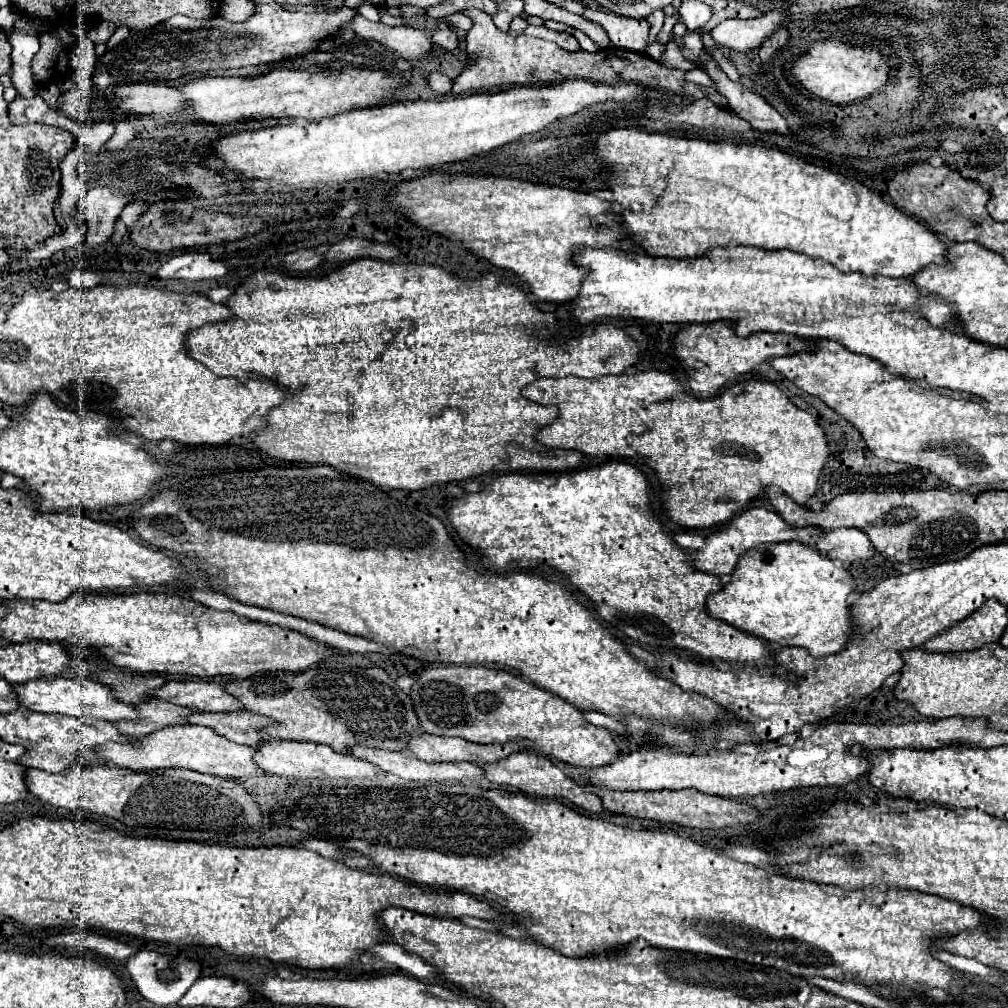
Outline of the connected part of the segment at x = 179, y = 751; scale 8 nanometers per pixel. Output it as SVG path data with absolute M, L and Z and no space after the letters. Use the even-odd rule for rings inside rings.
M186 725L186 727L170 727L166 731L156 731L150 735L150 739L138 739L142 747L134 751L134 747L126 747L126 743L106 743L102 747L102 755L110 759L110 763L126 769L162 769L162 767L186 767L198 773L210 773L218 777L262 777L266 775L256 763L256 747L250 745L236 745L214 731L210 727L198 727L198 725Z

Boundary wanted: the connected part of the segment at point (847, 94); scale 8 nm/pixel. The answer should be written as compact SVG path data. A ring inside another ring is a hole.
M826 39L812 43L810 51L804 53L792 67L794 75L808 91L836 105L846 105L878 91L888 81L888 69L888 59L878 53L878 49L870 45L860 47L854 41L842 39Z

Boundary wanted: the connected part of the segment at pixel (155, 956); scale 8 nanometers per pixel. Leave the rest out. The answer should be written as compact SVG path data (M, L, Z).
M138 951L136 955L128 957L126 971L130 973L132 981L136 983L140 995L156 1005L172 1005L178 1003L190 985L200 977L200 963L196 961L172 961L168 955L160 955L156 951Z

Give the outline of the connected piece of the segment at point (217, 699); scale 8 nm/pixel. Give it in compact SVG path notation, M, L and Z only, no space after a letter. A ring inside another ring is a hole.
M170 681L166 687L160 687L154 697L170 701L184 707L194 707L198 711L224 711L236 713L244 711L240 699L232 697L224 687L210 681Z

